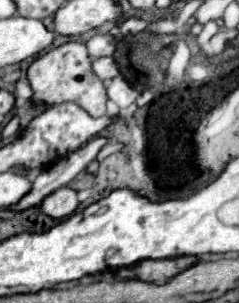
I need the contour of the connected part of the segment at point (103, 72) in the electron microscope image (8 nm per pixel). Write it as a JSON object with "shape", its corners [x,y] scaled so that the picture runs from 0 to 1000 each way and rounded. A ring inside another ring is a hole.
{"shape":[[[393,195],[385,228],[418,261],[469,261],[469,254],[485,254],[502,241],[469,195]]]}

